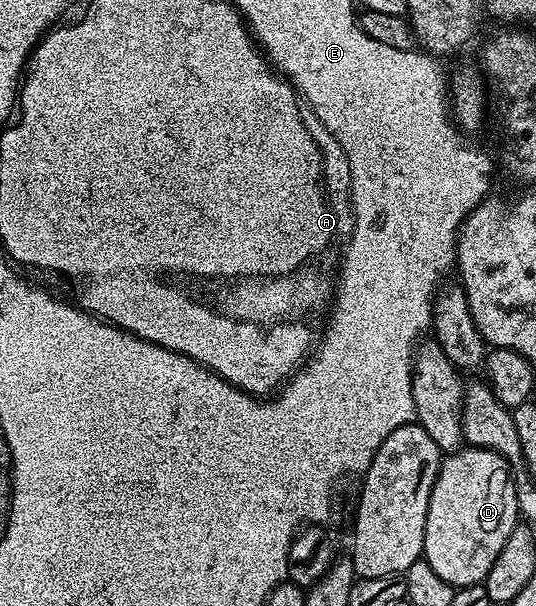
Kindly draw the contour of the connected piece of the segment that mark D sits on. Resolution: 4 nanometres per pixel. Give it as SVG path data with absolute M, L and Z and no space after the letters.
M460 447L442 460L441 470L435 479L431 499L427 507L427 527L425 528L425 552L423 559L447 583L457 589L466 589L468 585L479 585L491 571L491 563L503 551L507 535L519 523L517 511L516 483L514 470L507 459L495 450L474 447Z

